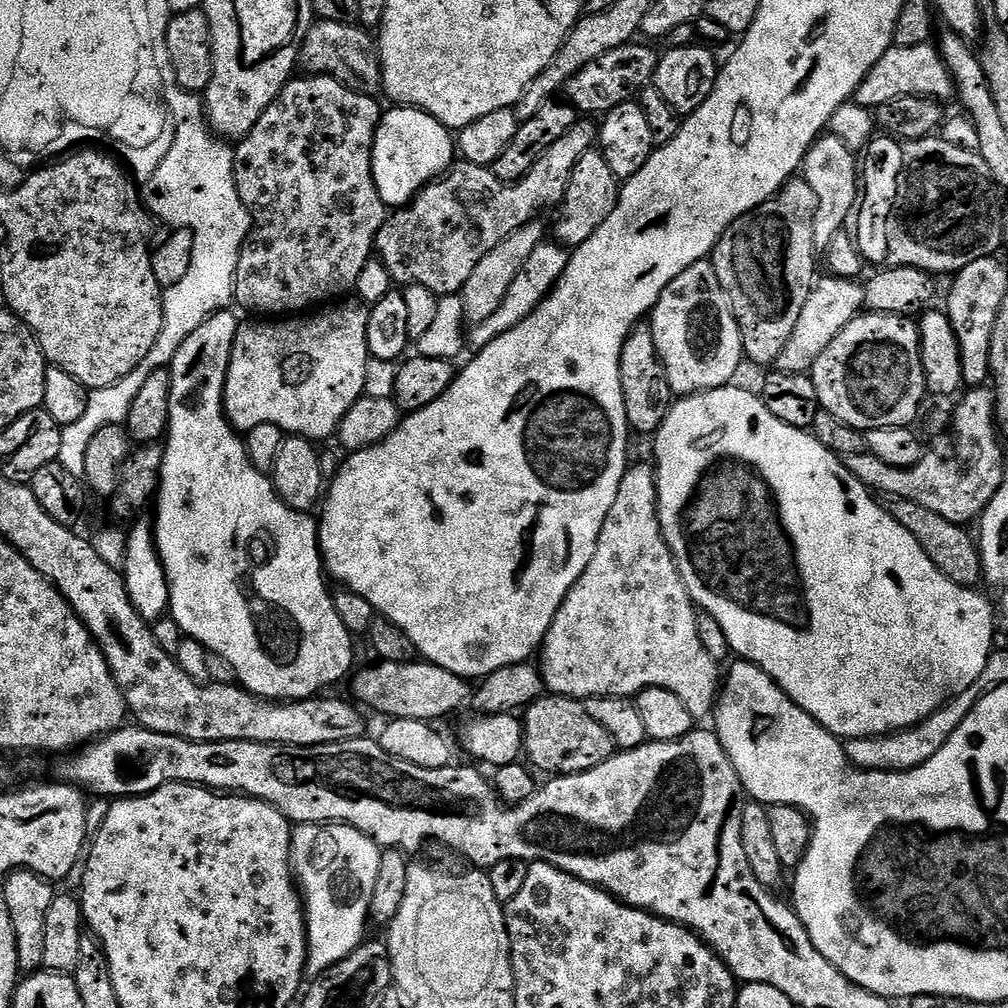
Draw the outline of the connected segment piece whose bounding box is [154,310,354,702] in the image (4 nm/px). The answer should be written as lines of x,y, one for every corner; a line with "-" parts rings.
232,310
216,312
206,322
202,322
202,326
198,326
198,330
194,330
194,334
190,334
190,338
186,338
186,342
182,342
182,346
178,350
178,354
172,359
170,371
172,373
172,390
170,392
170,418
168,419
168,431
166,433
166,443
163,445
164,465
162,466
162,474
160,475
160,486
158,489
158,504
160,500
160,513
154,519
154,531
156,534
156,548
160,551
160,561
164,564
164,573
168,579
168,602
170,605
170,617
183,632
185,637
197,640
202,647
207,648
209,652
218,654
222,658
226,658
226,662
230,662
230,666
236,672
236,678
239,687
245,688
248,692
253,692
255,696
262,697
263,700
274,700
277,702
287,702
290,700
311,700
319,697
323,688
328,688
331,684
336,684
348,671
352,668
352,641
354,636
349,632
346,625
343,624
342,618
339,616
338,610
335,608
333,593
328,593
328,588
324,585
326,581
326,569
320,554
320,534
318,524
313,517
306,512
299,512
290,506
286,506
286,502
282,502
282,498
276,493
271,479
265,473
259,472
257,468
251,467
248,462
248,451
242,443
241,437
238,435
232,423
228,421
228,417
224,415
224,387
226,386
226,378
228,377
228,363
232,357
232,343
236,337
236,329
238,327
238,319
232,313

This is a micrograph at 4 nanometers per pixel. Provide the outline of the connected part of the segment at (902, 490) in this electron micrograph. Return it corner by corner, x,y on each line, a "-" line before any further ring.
988,386
974,388
965,391
959,400
960,405
957,406
956,413
953,411
950,416
952,444
946,445
944,452
925,451
923,458
909,468
886,466
886,462
878,462
878,458
874,458
869,451
843,457
842,463
850,470
850,474
854,474
854,478
858,478
858,482
862,482
873,494
879,494
881,497
896,496
897,501
914,502
918,506
926,506
926,510
934,510
934,514
942,514
946,522
954,522
961,526
971,525
971,520
978,519
987,508
989,511
990,505
996,499
996,492
1006,478
1004,448
1000,445
1002,437
996,423
996,397
993,389

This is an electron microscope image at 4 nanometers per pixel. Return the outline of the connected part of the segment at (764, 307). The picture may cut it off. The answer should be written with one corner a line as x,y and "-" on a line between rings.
793,178
765,204
734,221
720,235
719,242
710,253
712,269
718,274
718,282
728,295
728,305
732,307
740,327
744,355
756,364
775,365
778,354
782,354
782,350
786,350
786,342
790,342
790,334
794,334
794,326
798,323
798,314
802,314
802,306
806,306
806,298
810,298
817,283
818,253
814,246
814,210
817,208
818,194
814,194
814,186
803,178

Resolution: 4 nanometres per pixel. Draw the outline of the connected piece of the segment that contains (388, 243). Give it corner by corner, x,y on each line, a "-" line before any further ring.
580,118
574,126
564,128
561,136
541,156
537,155
533,159
520,181
517,179
515,182
505,183
491,167
456,162
443,176
421,188
411,204
393,211
385,220
382,230
378,230
374,249
393,281
400,286
421,284
441,298
463,293
466,278
470,278
474,266
478,266
478,262
482,262
482,258
486,258
486,254
490,254
490,250
494,250
498,242
510,238
510,234
537,219
543,208
548,208
551,204
552,207
559,205
564,199
570,174
574,174
574,166
578,166
582,154
593,151
598,144
597,125
592,125
588,120
591,119

